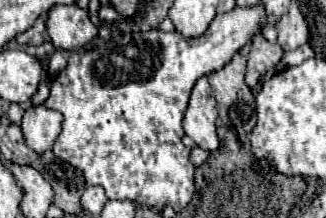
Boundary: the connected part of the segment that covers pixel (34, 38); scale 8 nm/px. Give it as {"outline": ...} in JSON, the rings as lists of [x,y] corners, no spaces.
{"outline":[[[37,20],[37,24],[33,28],[29,28],[29,32],[23,32],[21,36],[17,36],[19,44],[31,44],[31,46],[39,46],[47,40],[47,30],[45,30],[45,20]]]}

